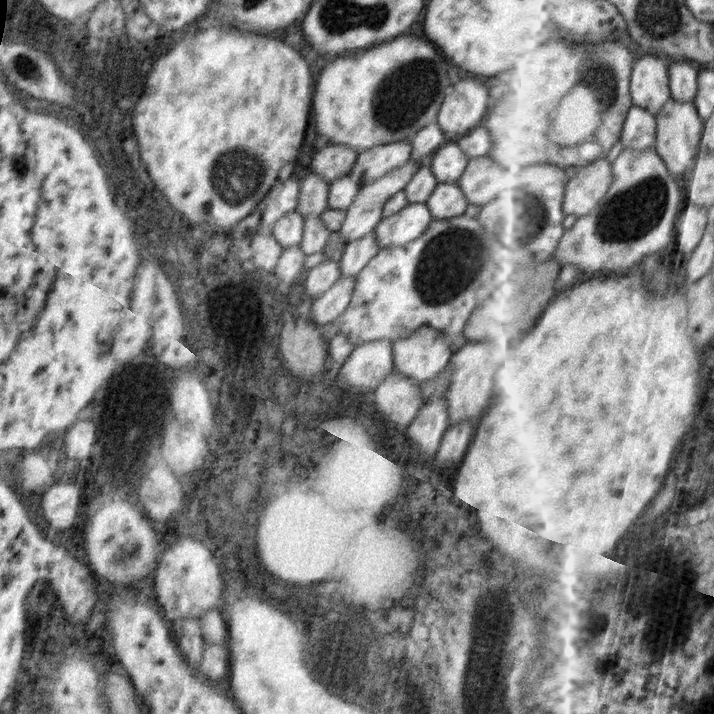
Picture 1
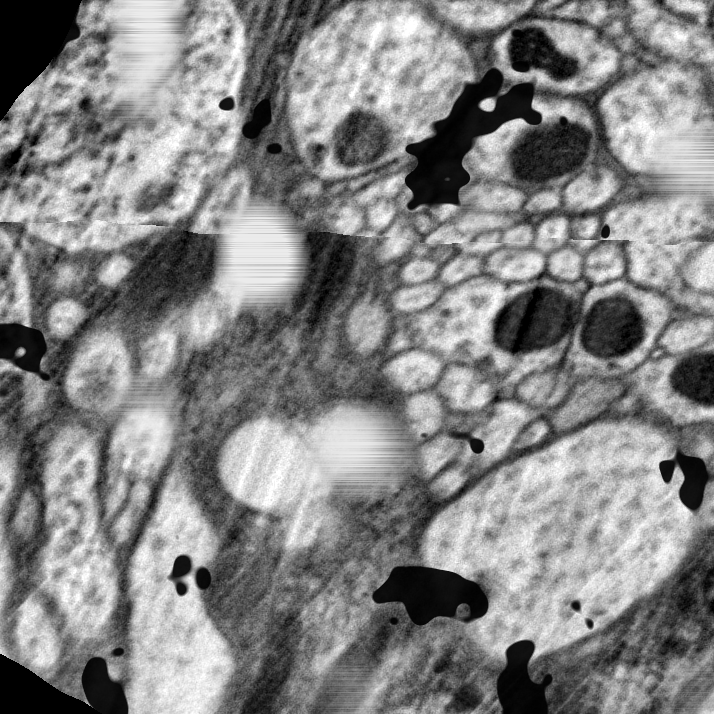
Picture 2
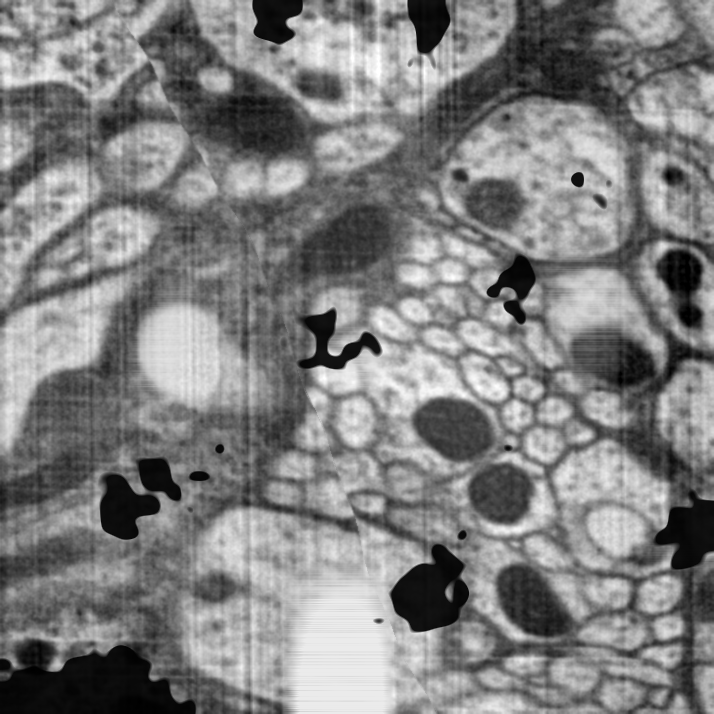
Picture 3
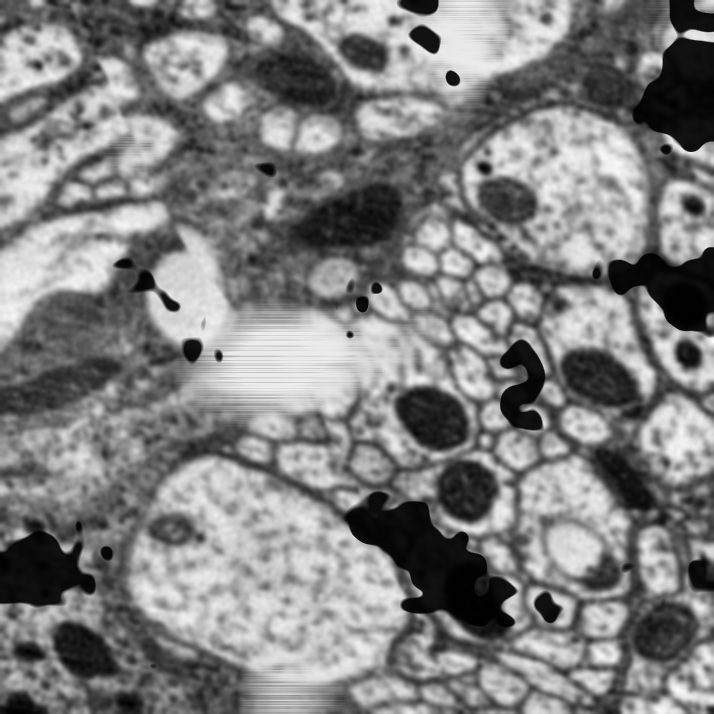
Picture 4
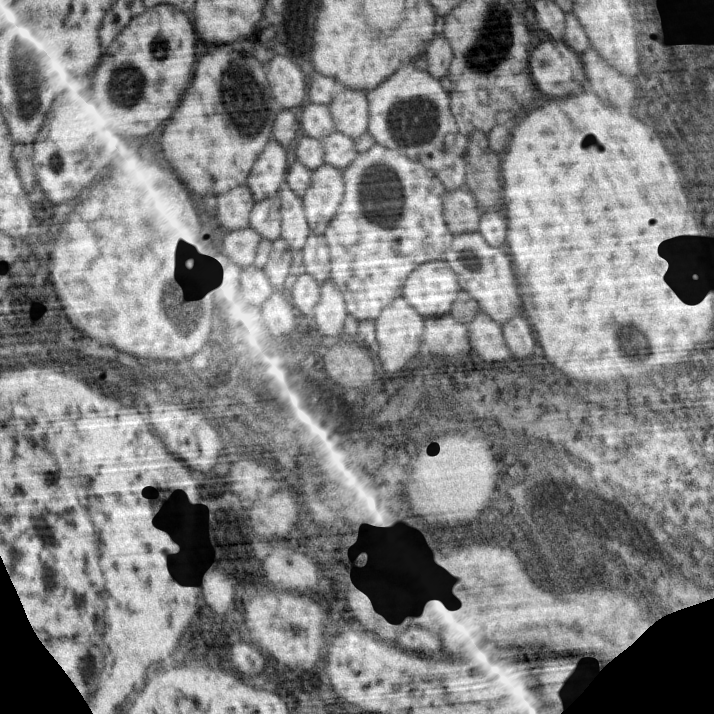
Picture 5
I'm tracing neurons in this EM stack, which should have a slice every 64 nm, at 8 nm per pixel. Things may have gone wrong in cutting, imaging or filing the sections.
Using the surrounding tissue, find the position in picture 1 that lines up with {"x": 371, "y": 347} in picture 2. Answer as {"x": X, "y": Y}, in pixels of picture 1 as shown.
{"x": 317, "y": 370}

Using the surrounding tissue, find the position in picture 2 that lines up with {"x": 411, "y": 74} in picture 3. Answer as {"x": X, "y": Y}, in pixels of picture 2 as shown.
{"x": 205, "y": 118}

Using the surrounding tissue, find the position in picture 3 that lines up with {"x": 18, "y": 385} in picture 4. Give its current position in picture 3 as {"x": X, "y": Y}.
{"x": 32, "y": 472}

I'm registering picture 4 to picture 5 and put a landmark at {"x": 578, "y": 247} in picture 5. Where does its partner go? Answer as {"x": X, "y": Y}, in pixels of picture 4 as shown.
{"x": 273, "y": 551}

